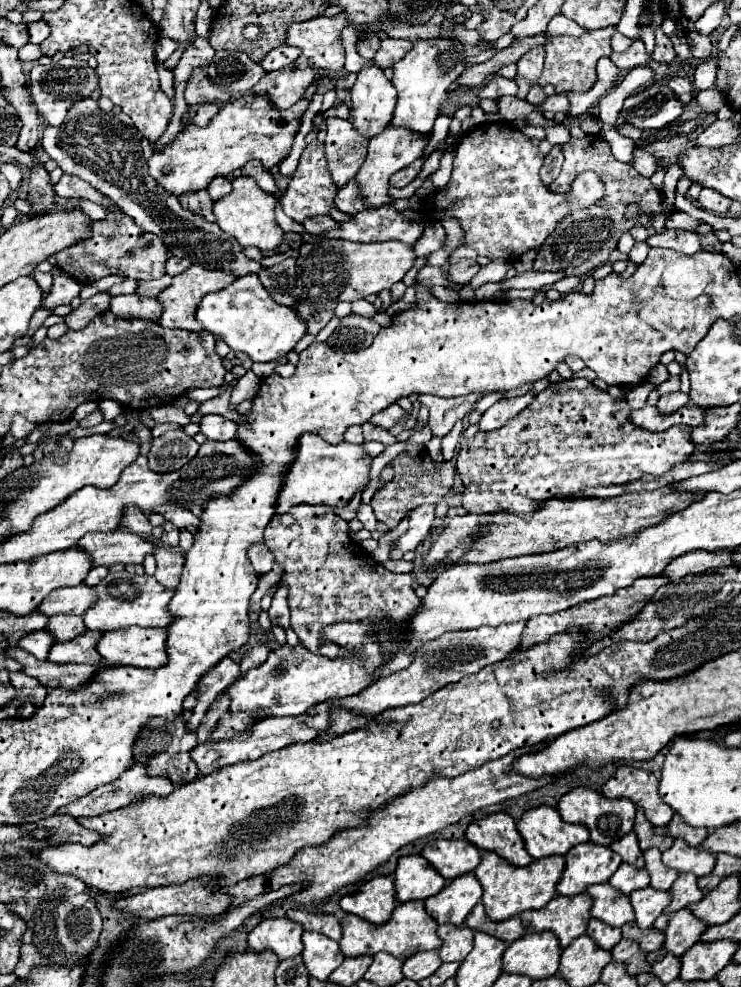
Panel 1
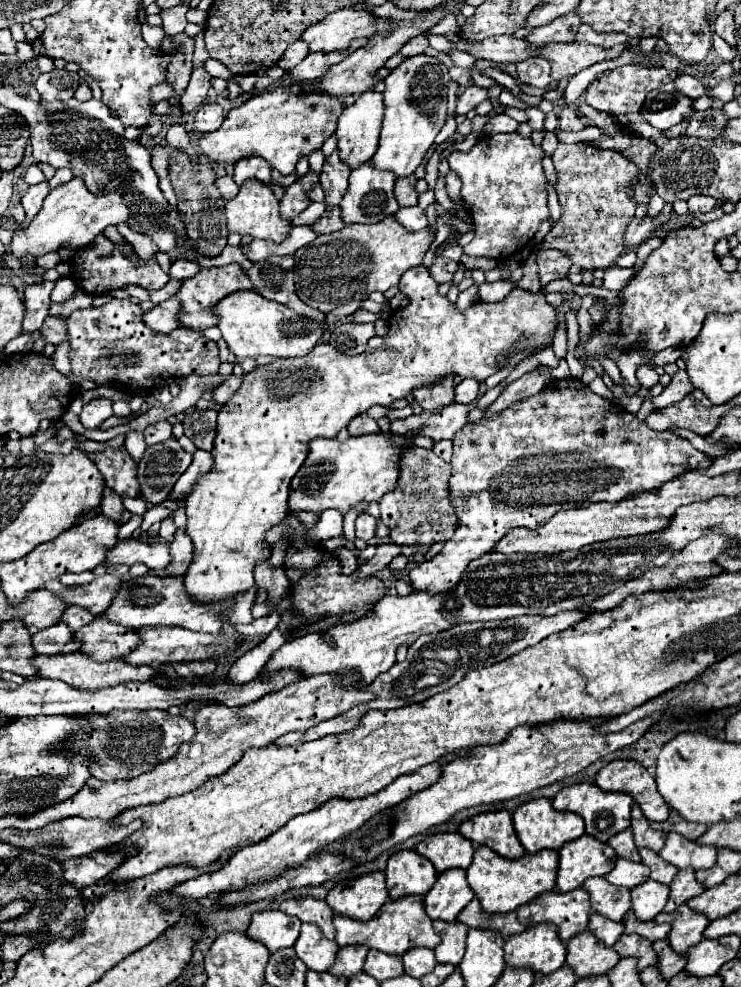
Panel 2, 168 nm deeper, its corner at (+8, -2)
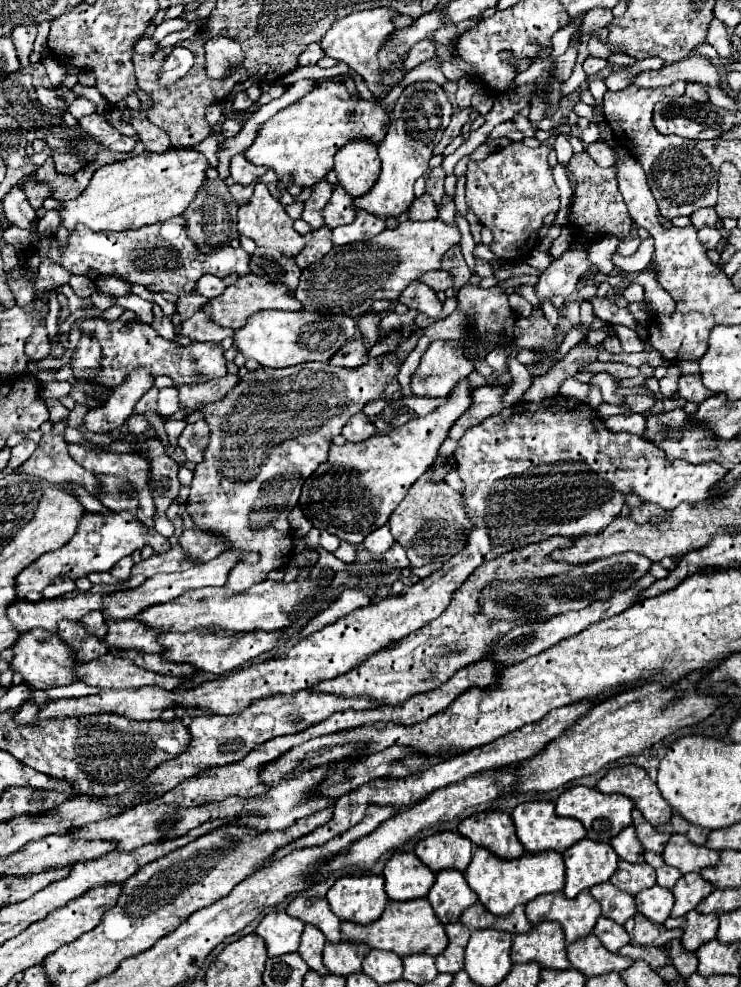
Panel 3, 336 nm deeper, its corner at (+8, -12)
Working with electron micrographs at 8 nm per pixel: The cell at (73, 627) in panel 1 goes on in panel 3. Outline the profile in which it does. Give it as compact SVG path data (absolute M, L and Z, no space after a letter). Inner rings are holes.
M88 612L82 618L82 622L84 622L84 628L96 638L102 638L102 634L106 634L106 620L102 618L100 612Z

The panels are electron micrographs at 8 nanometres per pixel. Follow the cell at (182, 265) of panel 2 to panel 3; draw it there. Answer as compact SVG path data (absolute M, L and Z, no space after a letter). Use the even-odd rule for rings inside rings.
M204 274L204 276L196 282L196 292L202 294L202 296L206 296L206 298L214 298L214 296L222 294L224 288L226 288L224 282L222 282L218 276L214 276L214 274Z

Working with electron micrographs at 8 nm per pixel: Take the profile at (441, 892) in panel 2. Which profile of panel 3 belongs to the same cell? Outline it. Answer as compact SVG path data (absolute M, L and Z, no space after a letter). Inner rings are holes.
M442 870L428 892L428 902L442 924L452 924L458 922L462 912L478 902L478 898L466 884L464 874L458 874L456 870Z

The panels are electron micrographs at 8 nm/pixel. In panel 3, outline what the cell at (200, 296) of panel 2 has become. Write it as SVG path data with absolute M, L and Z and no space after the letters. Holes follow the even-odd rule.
M246 274L246 276L240 276L236 280L236 284L228 286L220 296L216 298L210 298L204 306L202 306L202 312L212 320L216 322L218 326L226 326L226 328L242 328L246 318L258 310L302 310L302 304L294 298L294 296L288 296L286 294L286 288L284 286L274 286L270 282L266 282L264 278L258 278L256 274Z

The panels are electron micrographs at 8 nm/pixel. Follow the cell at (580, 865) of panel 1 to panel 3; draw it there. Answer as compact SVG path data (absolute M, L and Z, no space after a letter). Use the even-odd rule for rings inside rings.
M588 838L570 846L562 856L566 862L566 898L574 898L594 884L608 882L618 866L618 854L614 854L610 844L590 842Z

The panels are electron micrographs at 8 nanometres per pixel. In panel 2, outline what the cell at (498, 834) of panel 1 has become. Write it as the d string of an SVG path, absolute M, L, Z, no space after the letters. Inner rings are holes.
M494 810L476 814L460 824L460 834L474 844L484 844L504 858L520 858L526 854L516 830L512 826L512 816L508 810Z

